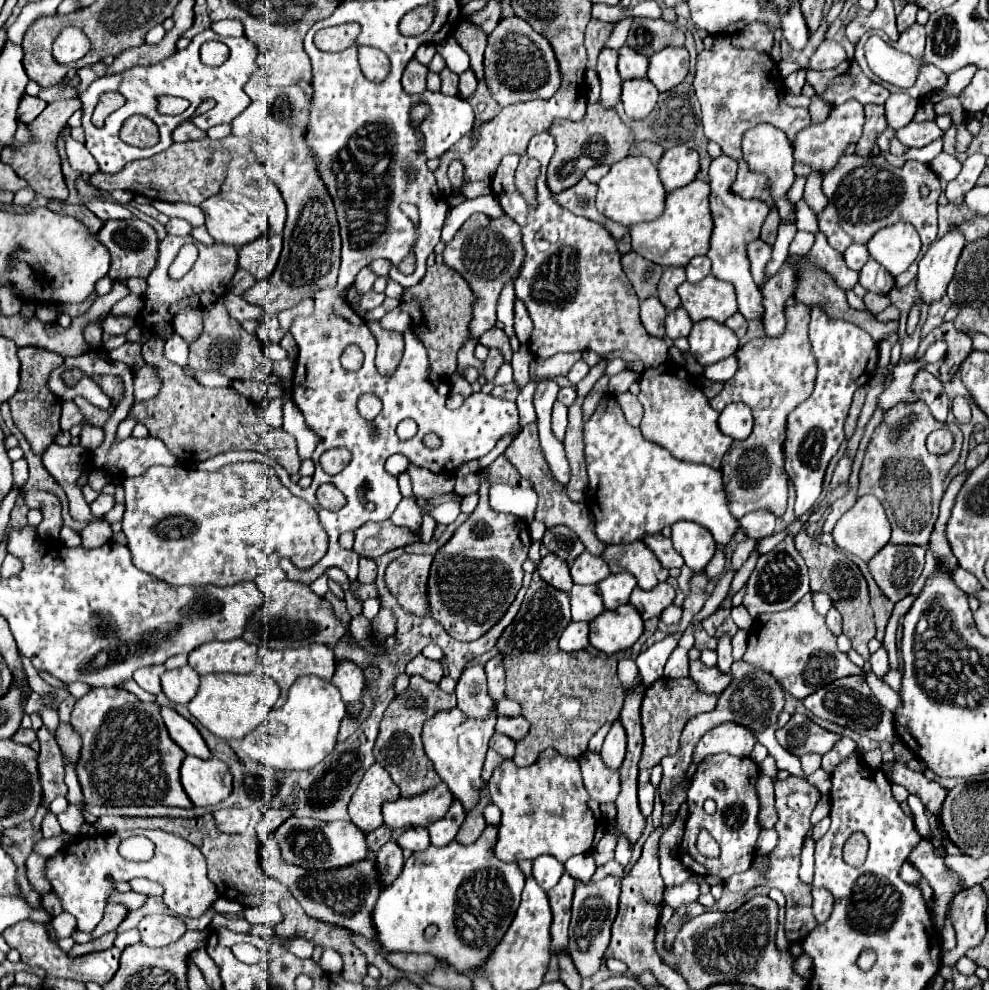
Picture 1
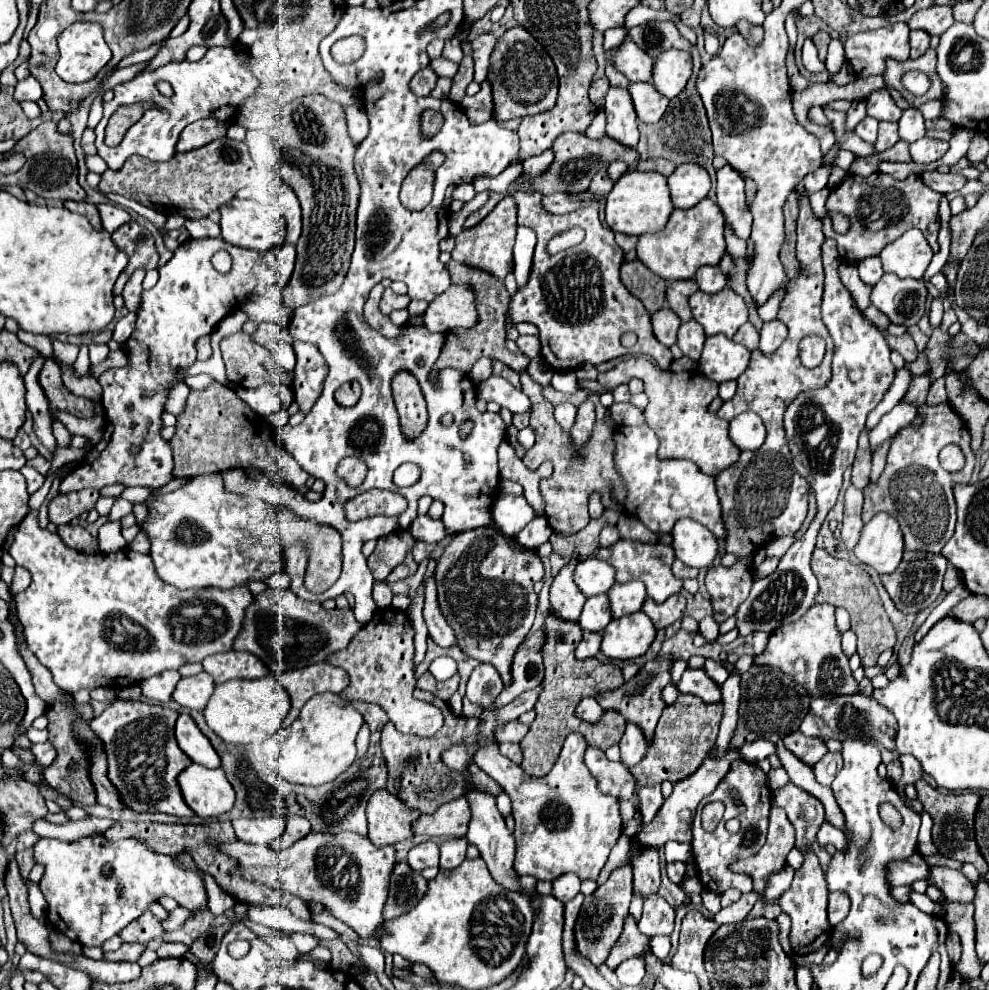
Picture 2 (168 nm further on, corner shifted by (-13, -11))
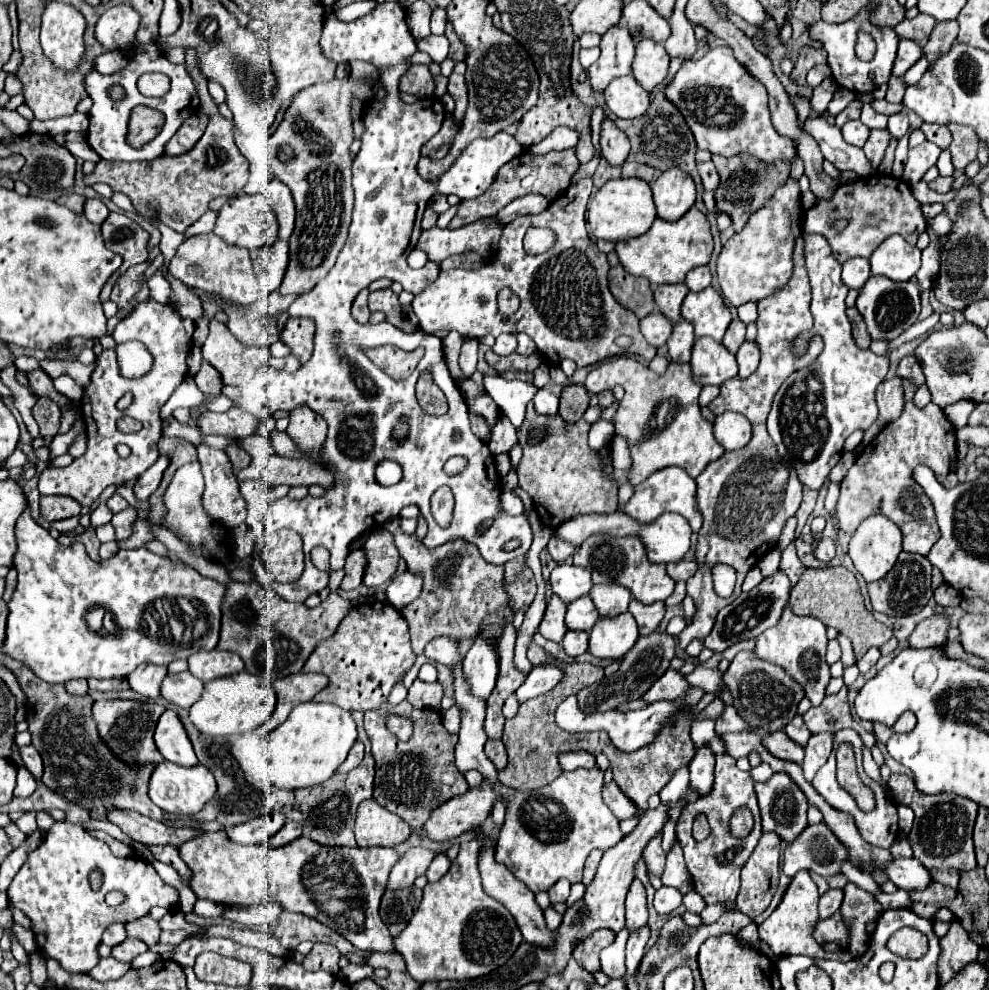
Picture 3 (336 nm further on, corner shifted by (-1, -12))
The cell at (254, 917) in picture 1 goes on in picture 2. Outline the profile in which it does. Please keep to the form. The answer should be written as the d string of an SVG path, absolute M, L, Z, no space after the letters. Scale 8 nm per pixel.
M291 934L291 942L297 946L297 950L303 952L311 952L315 946L319 946L319 940L315 940L313 936L307 934Z

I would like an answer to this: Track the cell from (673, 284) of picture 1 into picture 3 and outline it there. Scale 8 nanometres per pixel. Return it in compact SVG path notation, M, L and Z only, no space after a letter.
M679 283L679 285L657 285L653 289L655 293L655 303L659 307L659 311L673 323L681 321L681 303L687 295L687 285Z

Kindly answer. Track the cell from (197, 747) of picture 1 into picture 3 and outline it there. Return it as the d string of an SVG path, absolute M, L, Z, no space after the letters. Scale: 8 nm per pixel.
M167 709L159 717L159 723L155 729L155 745L159 753L171 763L177 763L183 767L195 767L199 763L183 723L179 721L177 713L171 709Z

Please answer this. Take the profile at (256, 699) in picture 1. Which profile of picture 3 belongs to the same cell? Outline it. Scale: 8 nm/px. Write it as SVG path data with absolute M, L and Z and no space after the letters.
M243 671L241 675L229 675L205 683L201 699L189 709L191 723L203 733L213 737L241 735L263 725L275 711L275 689L263 677Z

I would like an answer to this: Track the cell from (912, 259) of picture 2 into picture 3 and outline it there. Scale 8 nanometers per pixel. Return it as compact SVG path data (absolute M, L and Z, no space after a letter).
M893 235L873 251L869 261L873 275L907 281L921 267L921 251L915 245L909 245L901 235Z

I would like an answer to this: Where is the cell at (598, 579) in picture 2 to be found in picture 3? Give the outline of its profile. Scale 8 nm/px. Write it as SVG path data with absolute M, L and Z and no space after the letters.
M569 563L557 565L553 569L549 581L551 581L553 593L559 595L567 603L575 601L577 597L587 595L593 587L591 573L585 567L577 567L577 565L569 565Z

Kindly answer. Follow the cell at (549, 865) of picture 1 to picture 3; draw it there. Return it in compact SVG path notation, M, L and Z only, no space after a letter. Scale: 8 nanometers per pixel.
M561 879L561 881L557 881L553 887L549 887L549 899L551 899L551 905L555 905L555 903L559 903L559 901L567 901L567 897L569 897L569 887L571 887L571 883L569 881L565 881L565 879Z

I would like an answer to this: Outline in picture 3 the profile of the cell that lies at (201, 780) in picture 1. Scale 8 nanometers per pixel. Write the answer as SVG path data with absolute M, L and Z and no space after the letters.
M163 761L161 765L155 767L149 779L149 797L151 801L161 807L165 813L171 815L193 815L199 813L207 801L211 801L217 793L217 785L209 769L205 765L195 765L195 767L181 767L171 761Z

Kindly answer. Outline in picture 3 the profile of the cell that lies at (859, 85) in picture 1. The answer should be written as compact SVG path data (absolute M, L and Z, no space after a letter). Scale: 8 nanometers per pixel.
M863 105L863 111L861 111L861 121L869 127L869 129L885 129L887 127L887 115L881 115L877 113L871 105Z

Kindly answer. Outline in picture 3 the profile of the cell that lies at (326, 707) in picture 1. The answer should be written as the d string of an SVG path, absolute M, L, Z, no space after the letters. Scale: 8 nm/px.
M299 703L281 727L267 735L267 777L279 789L301 789L327 781L345 761L357 739L355 721L349 711L333 703Z

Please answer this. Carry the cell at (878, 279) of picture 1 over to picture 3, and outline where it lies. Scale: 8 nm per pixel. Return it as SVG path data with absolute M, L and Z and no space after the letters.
M871 275L867 279L867 283L863 285L863 289L859 291L859 297L857 297L857 305L855 305L861 315L865 317L865 323L867 323L867 331L873 339L893 339L897 335L901 335L907 327L911 327L917 317L919 317L919 289L915 283L911 281L891 281L889 277L883 277L883 275Z

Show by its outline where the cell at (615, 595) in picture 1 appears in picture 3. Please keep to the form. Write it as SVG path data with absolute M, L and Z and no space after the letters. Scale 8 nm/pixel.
M593 585L589 595L601 617L613 617L625 613L631 601L629 589L621 585Z

